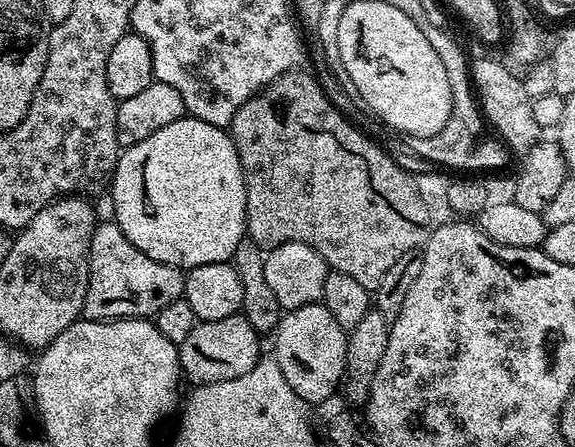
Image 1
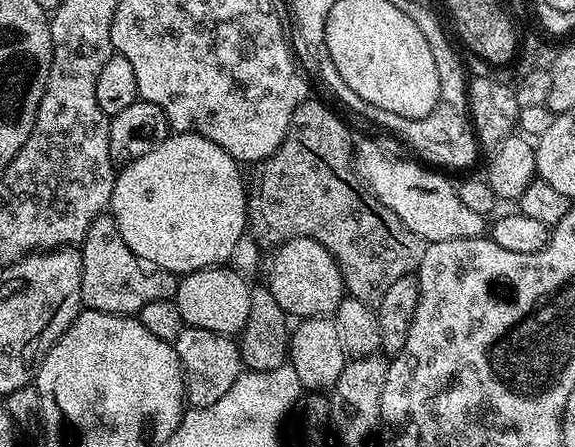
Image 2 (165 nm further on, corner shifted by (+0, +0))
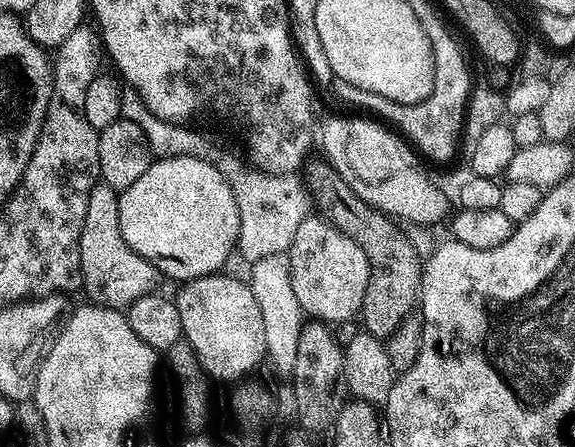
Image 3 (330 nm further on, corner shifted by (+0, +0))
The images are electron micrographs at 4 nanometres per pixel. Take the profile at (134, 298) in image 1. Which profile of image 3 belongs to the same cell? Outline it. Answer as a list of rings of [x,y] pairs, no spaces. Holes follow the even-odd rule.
[[[97,182],[90,189],[90,206],[86,206],[86,222],[82,222],[80,269],[84,279],[82,292],[88,295],[85,297],[91,303],[100,304],[103,308],[126,310],[138,302],[138,298],[151,296],[157,291],[156,267],[126,246],[120,225],[120,197],[109,184],[103,182]]]

